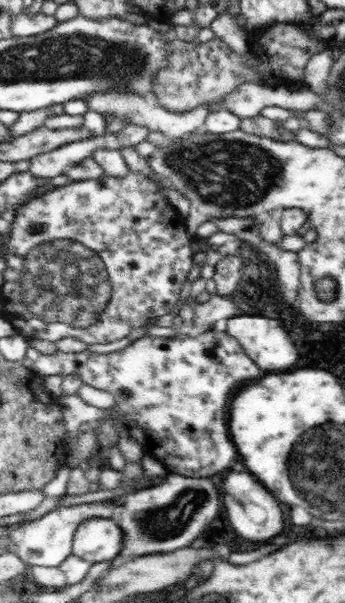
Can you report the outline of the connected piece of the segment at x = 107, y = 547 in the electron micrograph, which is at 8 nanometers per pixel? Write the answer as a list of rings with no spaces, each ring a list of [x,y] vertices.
[[[89,518],[78,524],[72,539],[72,553],[91,564],[110,560],[118,555],[123,531],[113,520]]]

